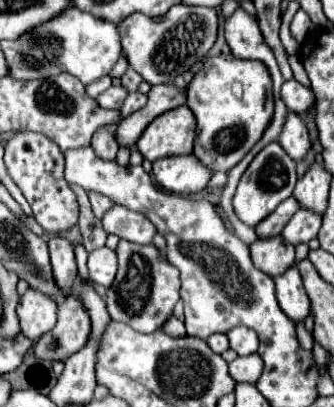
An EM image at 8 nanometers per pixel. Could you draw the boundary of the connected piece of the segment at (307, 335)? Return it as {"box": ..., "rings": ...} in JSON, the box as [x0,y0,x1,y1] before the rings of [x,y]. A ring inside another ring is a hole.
{"box":[296,322,313,349],"rings":[[[299,322],[297,324],[296,331],[297,337],[299,337],[299,341],[301,341],[301,347],[313,349],[313,337],[311,337],[311,333],[305,328],[304,322]]]}

